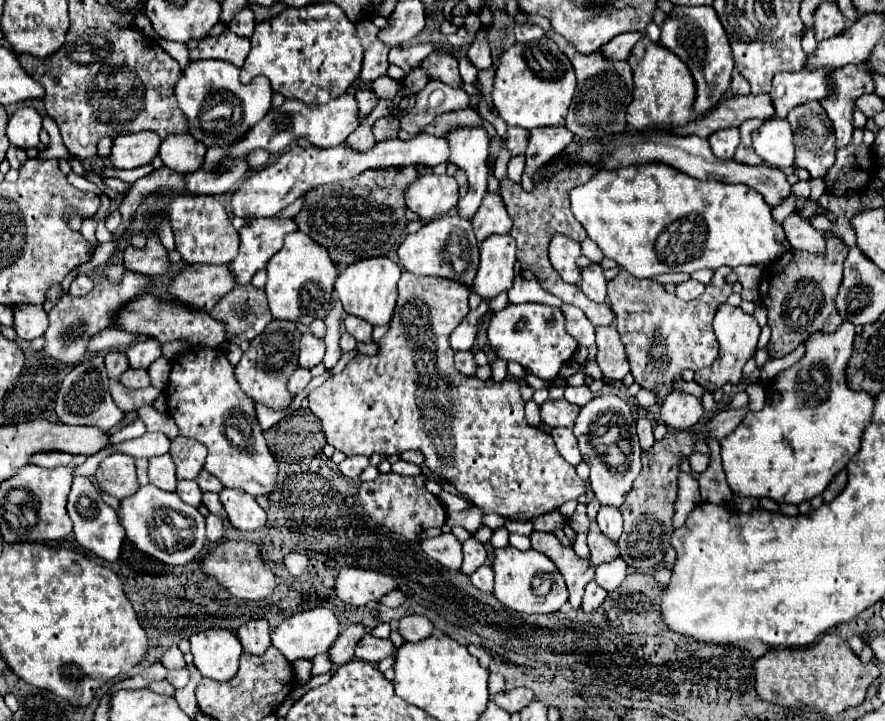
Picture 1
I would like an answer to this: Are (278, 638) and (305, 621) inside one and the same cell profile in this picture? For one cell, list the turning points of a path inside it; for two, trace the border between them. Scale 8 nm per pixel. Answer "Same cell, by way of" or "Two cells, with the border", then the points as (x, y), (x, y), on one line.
Same cell, by way of (292, 633)

